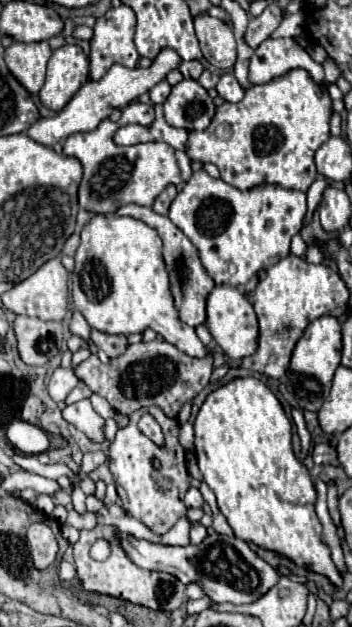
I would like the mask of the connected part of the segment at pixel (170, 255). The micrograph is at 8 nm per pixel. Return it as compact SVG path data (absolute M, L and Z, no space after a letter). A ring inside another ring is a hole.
M126 204L126 206L120 206L112 214L114 216L138 218L158 232L158 236L164 242L164 260L166 260L166 268L168 268L168 274L170 274L170 290L172 290L174 304L178 308L180 320L186 322L192 328L202 324L206 320L206 298L208 298L210 290L214 288L214 280L206 274L206 270L204 270L204 266L198 258L198 250L192 246L192 242L182 234L182 230L178 230L178 226L172 224L172 220L168 216L160 216L152 208L144 208L144 206L138 206L138 204Z

